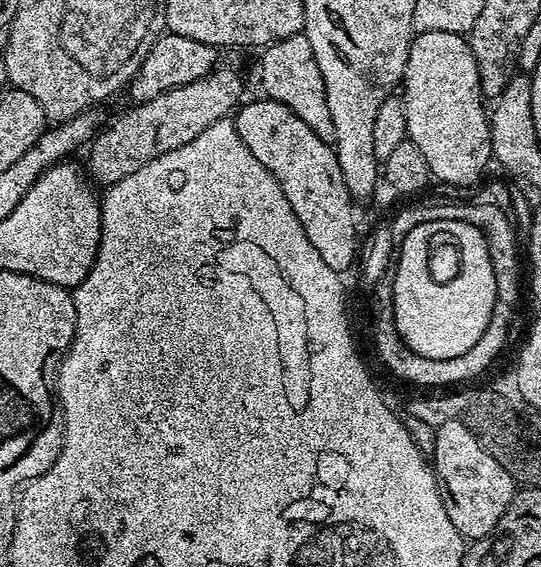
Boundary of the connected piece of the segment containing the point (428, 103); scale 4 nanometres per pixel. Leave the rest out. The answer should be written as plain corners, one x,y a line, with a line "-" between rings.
452,32
418,34
410,44
405,86
406,133
424,152
431,175
447,186
472,185
492,162
492,151
490,119
482,107
484,95
469,41

